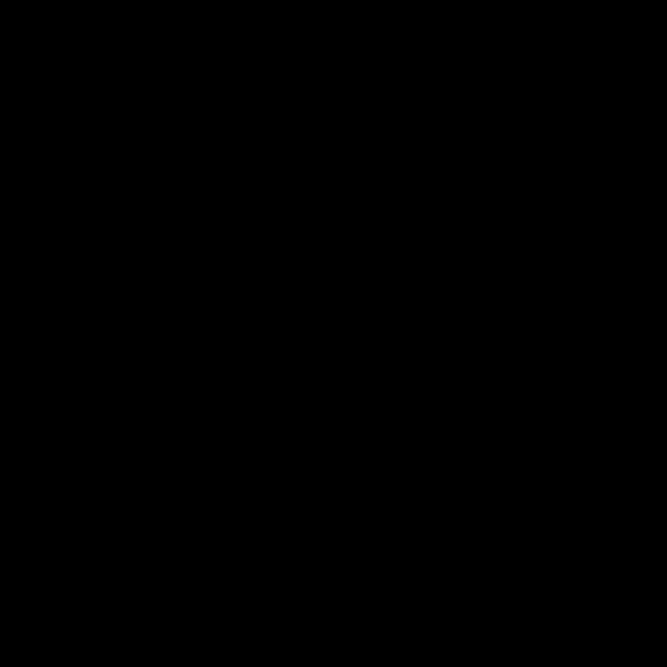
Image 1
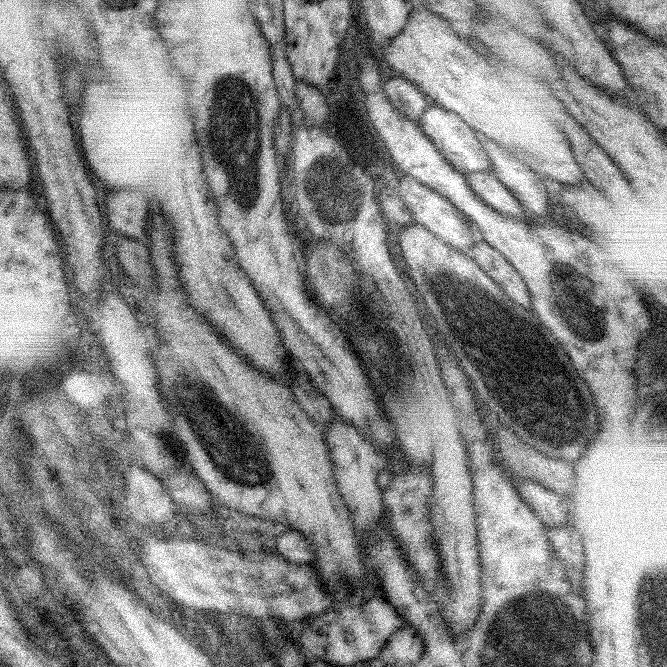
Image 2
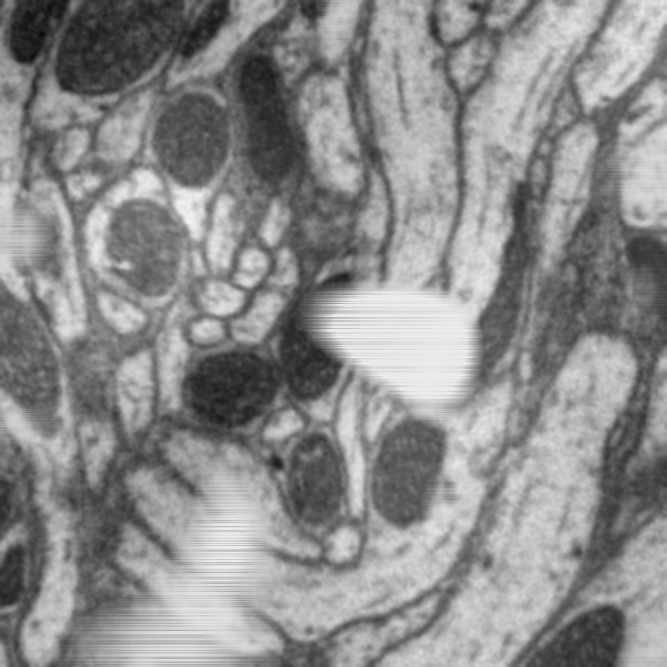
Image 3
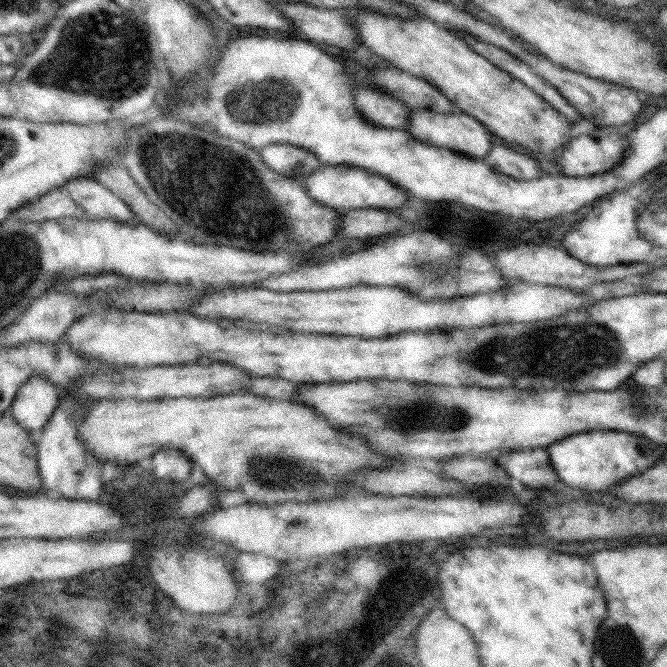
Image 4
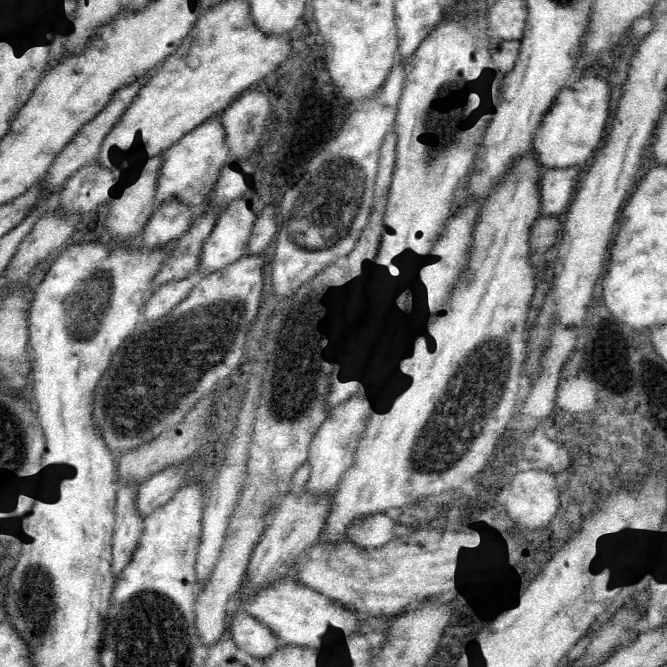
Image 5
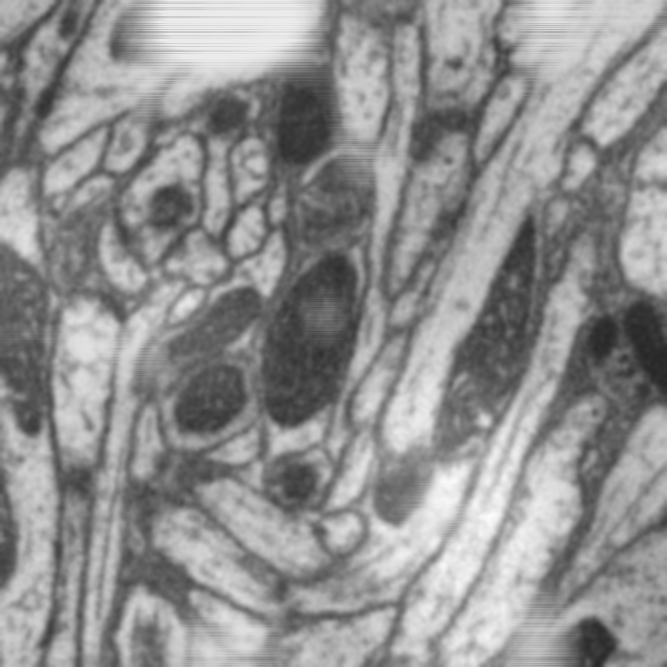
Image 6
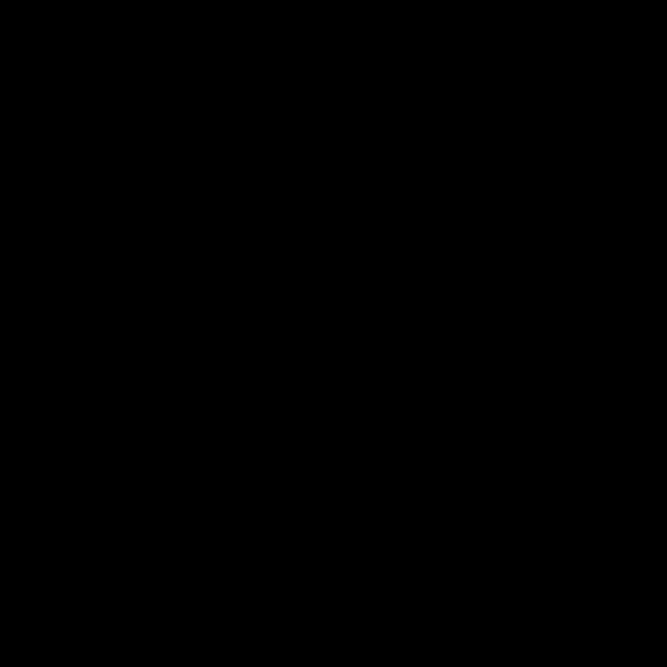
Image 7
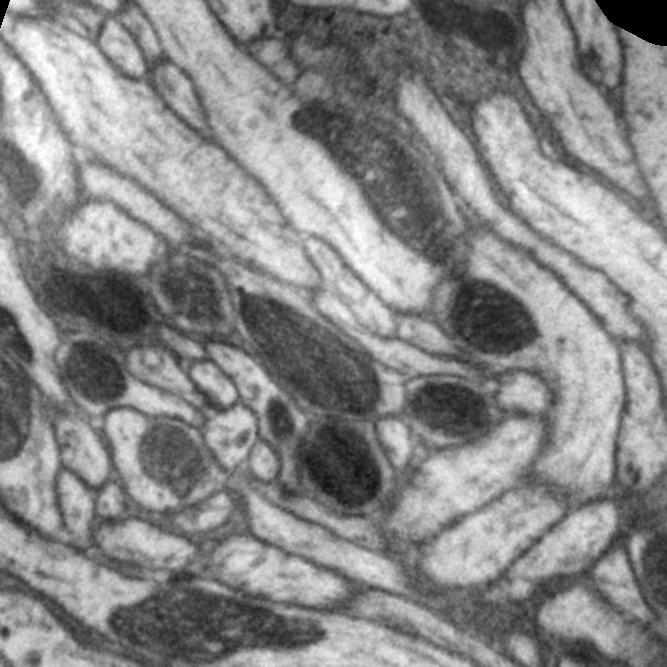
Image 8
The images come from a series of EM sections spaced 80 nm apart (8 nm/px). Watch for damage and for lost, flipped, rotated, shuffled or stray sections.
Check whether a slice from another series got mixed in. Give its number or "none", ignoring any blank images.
none

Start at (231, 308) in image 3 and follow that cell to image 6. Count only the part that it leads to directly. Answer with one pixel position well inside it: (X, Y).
(203, 263)

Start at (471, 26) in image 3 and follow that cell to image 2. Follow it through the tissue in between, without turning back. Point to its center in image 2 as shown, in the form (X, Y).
(177, 20)

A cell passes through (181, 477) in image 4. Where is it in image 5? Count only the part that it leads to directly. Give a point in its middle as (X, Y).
(375, 531)

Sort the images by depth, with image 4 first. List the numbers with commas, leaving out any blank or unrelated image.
4, 2, 5, 6, 8, 3

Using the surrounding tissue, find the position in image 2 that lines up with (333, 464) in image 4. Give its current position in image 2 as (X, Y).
(213, 395)

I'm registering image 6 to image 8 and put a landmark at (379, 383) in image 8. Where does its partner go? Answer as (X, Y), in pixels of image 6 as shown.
(309, 413)

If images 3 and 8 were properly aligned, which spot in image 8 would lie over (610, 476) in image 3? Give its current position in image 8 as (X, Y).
(580, 163)

